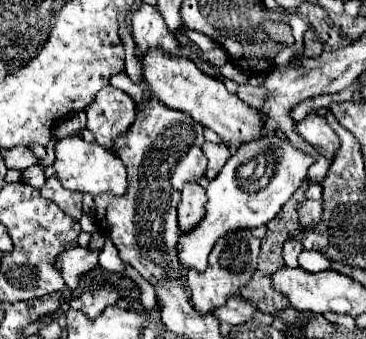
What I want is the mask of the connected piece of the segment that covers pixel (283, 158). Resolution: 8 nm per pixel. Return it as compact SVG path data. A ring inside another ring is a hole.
M268 131L260 139L240 145L206 189L206 217L194 231L180 235L178 255L182 265L188 269L198 267L198 271L202 271L202 267L208 263L208 253L222 235L232 229L254 229L274 219L280 207L308 177L308 169L314 161L316 159L312 155L292 147L282 131Z

